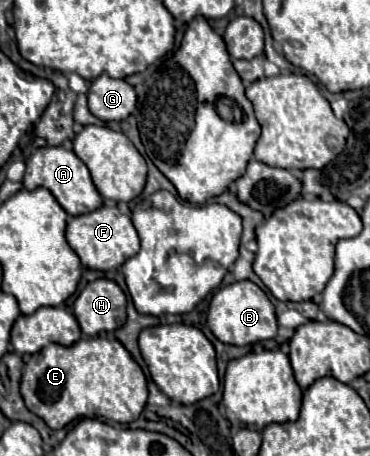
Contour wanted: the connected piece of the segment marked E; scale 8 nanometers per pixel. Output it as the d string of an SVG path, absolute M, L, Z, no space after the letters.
M84 337L72 347L50 343L24 365L22 397L26 407L42 417L50 429L62 429L80 417L104 417L116 423L136 421L146 405L146 377L120 341Z

